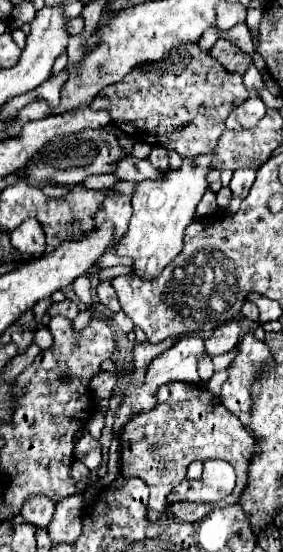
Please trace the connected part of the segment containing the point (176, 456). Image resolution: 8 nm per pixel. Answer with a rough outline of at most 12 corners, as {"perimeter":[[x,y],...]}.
{"perimeter":[[206,388],[170,398],[120,430],[120,472],[150,486],[146,518],[194,460],[222,458],[246,488],[254,438]]}

